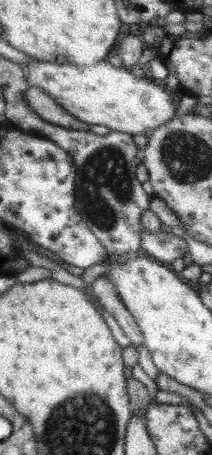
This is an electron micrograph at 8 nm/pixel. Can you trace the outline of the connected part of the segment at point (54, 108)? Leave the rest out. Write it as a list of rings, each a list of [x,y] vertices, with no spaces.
[[[39,86],[31,87],[25,100],[46,122],[74,130],[92,131],[93,125],[82,122],[77,116],[67,112],[51,94],[47,94],[47,90]]]

